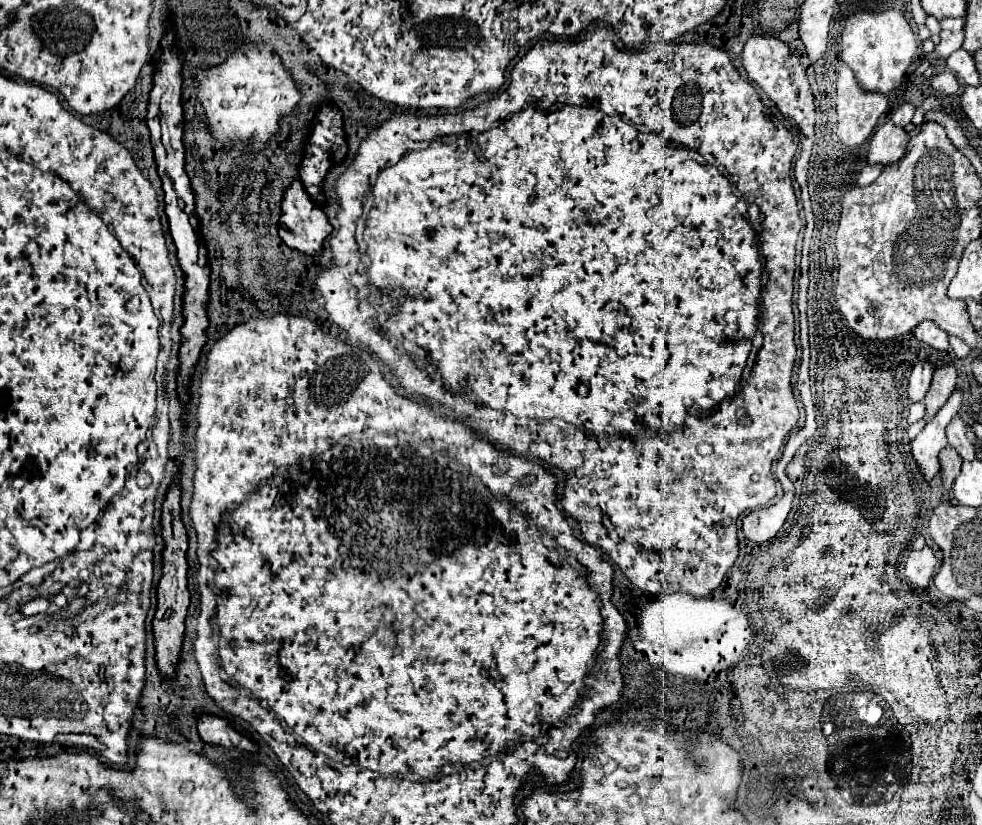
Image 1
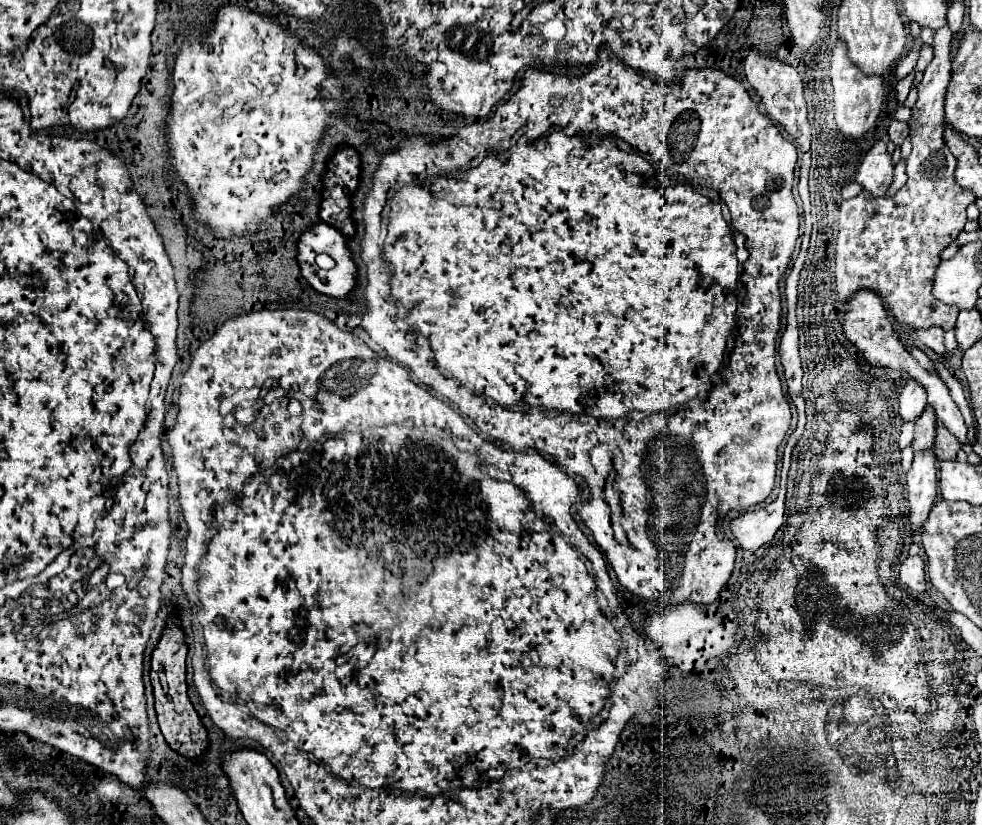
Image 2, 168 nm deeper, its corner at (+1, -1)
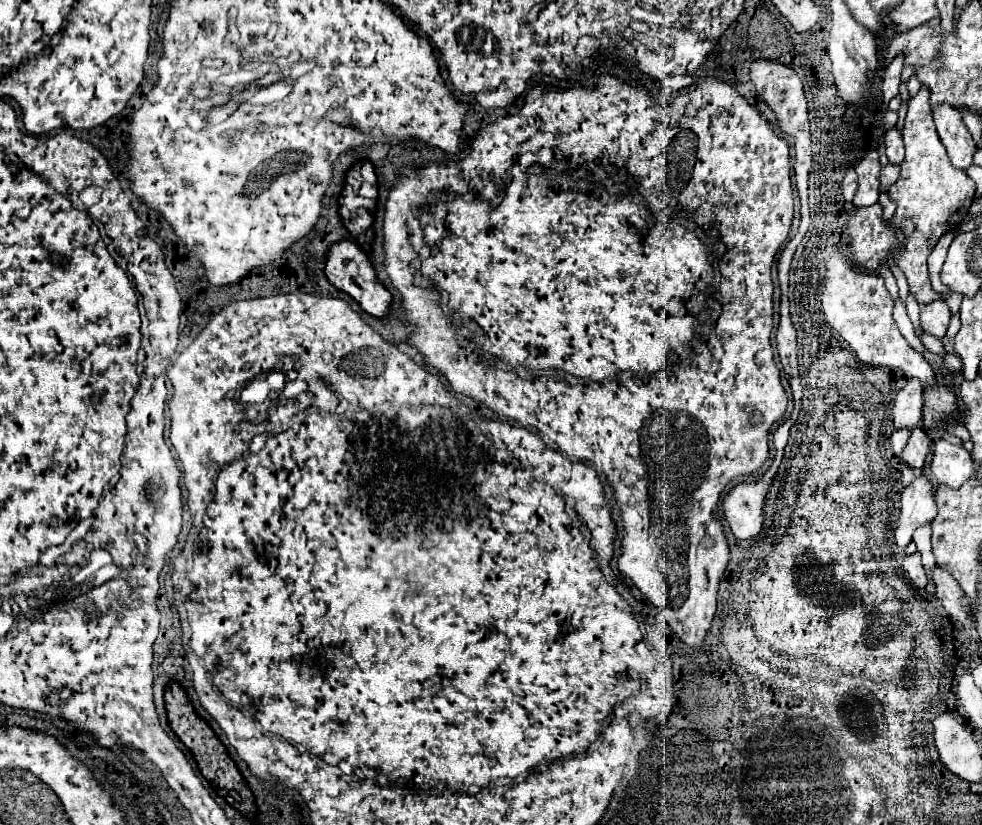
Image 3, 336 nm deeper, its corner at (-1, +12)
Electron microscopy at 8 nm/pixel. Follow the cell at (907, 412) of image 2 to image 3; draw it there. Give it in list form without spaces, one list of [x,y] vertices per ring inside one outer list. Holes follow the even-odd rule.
[[[915,379],[897,393],[893,407],[893,425],[895,429],[915,429],[921,421],[923,409],[923,385]]]

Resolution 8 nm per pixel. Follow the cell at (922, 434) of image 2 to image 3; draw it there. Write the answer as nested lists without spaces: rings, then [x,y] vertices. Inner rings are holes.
[[[915,427],[915,431],[909,437],[909,443],[899,453],[899,459],[911,469],[923,469],[927,455],[929,455],[929,437],[921,427]]]

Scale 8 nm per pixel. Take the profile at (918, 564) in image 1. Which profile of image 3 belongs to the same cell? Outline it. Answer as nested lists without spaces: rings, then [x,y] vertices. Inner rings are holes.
[[[915,553],[915,555],[905,555],[903,559],[903,569],[909,573],[911,581],[919,587],[919,589],[925,589],[927,585],[927,575],[925,575],[925,569],[921,565],[921,555]]]

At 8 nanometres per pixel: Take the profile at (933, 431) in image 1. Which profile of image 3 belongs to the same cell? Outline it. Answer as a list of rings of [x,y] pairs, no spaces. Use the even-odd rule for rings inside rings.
[[[919,475],[905,489],[901,497],[901,515],[897,519],[897,527],[893,533],[893,543],[899,547],[907,547],[911,543],[913,531],[927,521],[931,521],[937,513],[937,505],[933,499],[933,485],[927,475]]]

